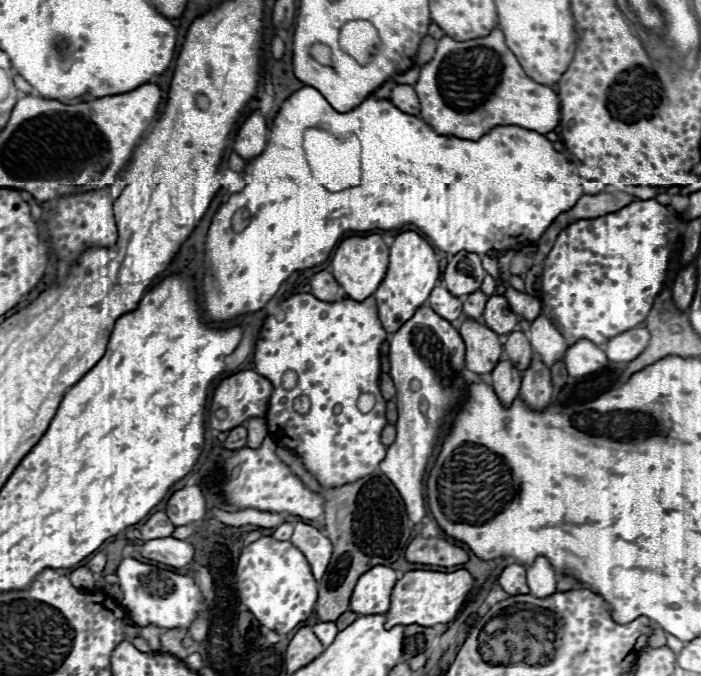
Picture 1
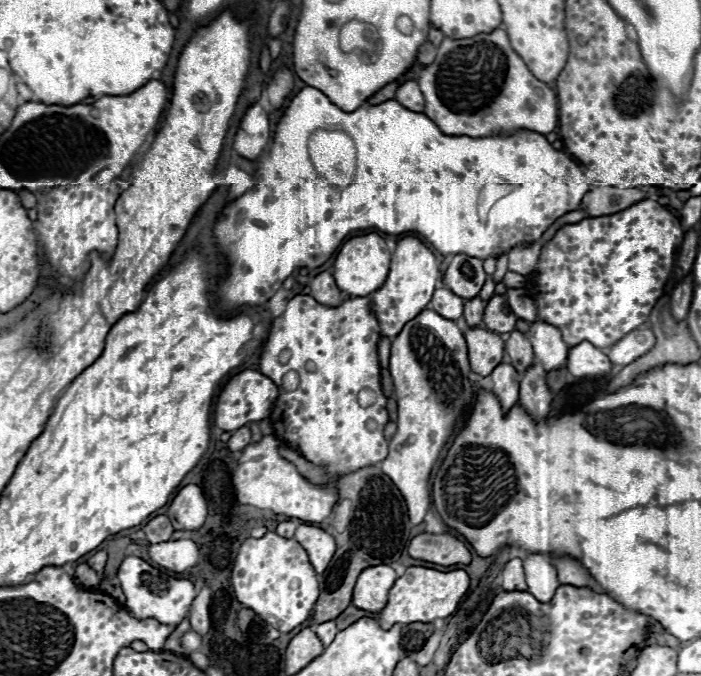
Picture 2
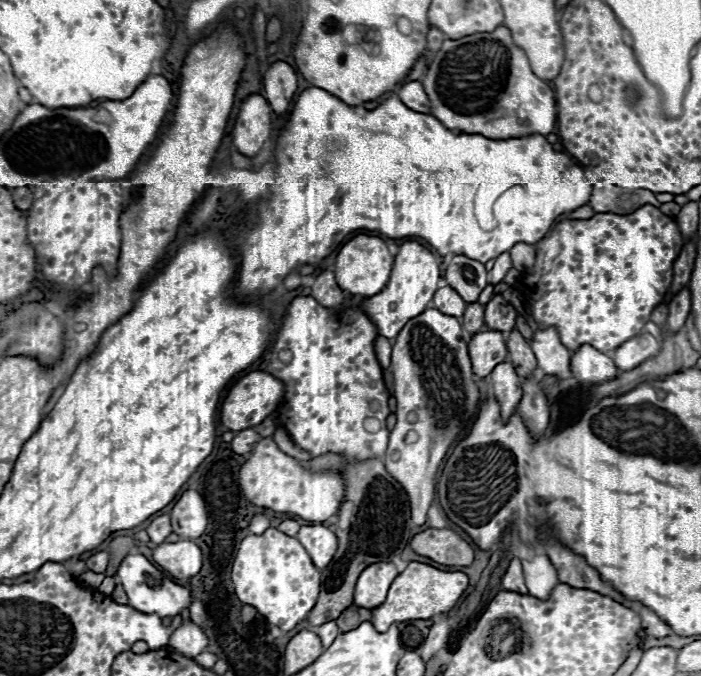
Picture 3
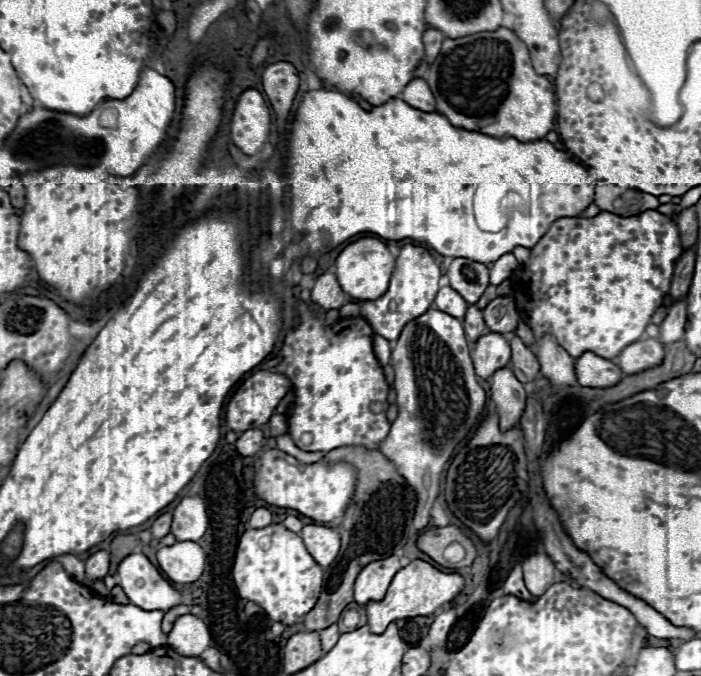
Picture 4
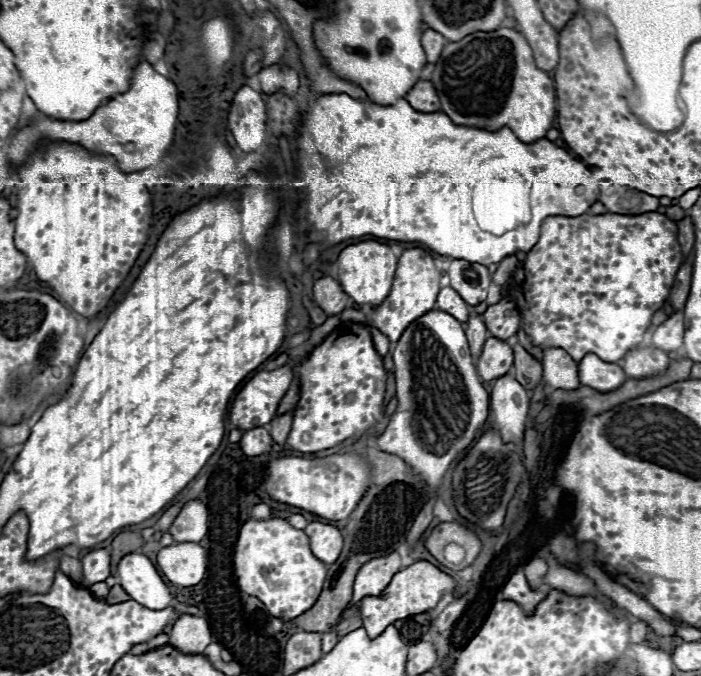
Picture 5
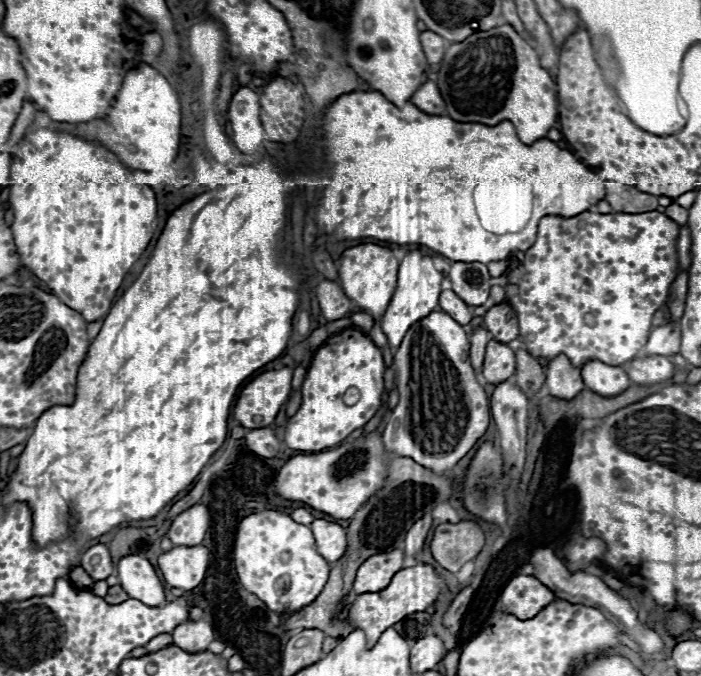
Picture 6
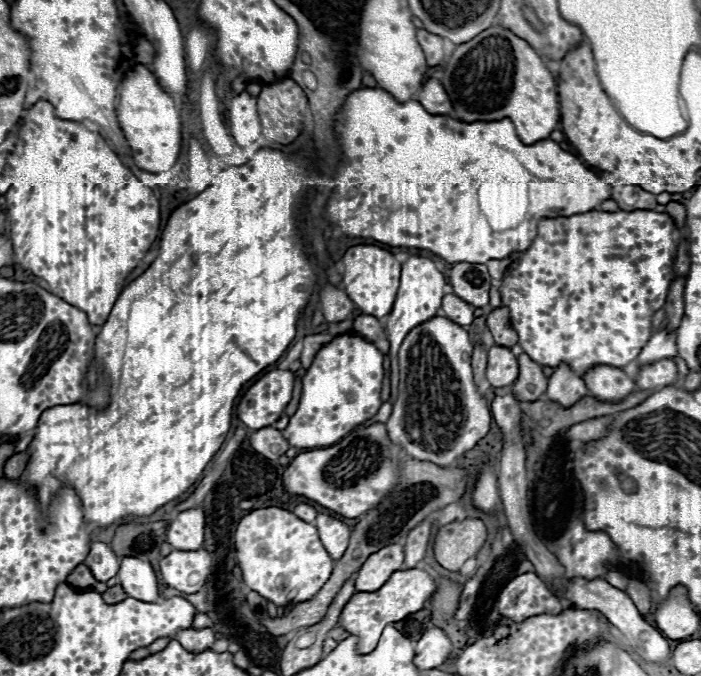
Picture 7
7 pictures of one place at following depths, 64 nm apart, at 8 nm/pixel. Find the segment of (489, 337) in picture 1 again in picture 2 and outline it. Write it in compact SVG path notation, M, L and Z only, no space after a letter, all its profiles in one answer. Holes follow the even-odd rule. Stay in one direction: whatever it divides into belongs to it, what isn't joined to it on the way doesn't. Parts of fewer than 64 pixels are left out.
M466 328L464 332L468 344L468 358L472 372L488 376L504 356L504 342L496 332L484 328Z

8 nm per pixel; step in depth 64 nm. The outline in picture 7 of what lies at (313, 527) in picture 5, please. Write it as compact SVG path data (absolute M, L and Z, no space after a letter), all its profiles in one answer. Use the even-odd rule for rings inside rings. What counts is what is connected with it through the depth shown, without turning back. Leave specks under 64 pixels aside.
M328 514L316 516L314 526L316 526L320 542L326 548L326 552L330 554L330 558L332 560L340 560L344 550L348 548L350 528L344 522L340 522L340 520L336 520L336 518L328 516Z

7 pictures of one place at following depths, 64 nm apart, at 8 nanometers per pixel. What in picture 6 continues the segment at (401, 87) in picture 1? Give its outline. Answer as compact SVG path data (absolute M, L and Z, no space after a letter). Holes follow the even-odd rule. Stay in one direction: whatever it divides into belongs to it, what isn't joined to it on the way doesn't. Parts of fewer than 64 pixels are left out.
M432 80L424 82L424 84L414 92L412 98L410 98L410 102L412 102L416 108L428 112L428 114L444 114L444 112L446 112L446 104L442 102L442 96L440 96L440 92L438 92L438 86L436 86L436 82L432 82Z

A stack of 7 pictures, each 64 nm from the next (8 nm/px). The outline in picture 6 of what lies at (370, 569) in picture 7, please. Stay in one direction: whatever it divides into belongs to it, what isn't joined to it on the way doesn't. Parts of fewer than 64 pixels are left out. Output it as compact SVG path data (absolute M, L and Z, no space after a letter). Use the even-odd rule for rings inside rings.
M392 550L386 554L376 554L374 558L368 558L358 568L356 582L352 588L354 596L384 590L398 570L402 570L402 550Z

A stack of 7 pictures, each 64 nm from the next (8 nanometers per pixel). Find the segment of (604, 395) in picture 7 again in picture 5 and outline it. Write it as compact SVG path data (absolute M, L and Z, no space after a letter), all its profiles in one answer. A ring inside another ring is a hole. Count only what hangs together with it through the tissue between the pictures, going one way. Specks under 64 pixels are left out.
M586 354L578 362L578 376L582 386L590 386L602 392L616 390L626 380L626 374L622 374L622 368L618 364L604 362L596 354Z

